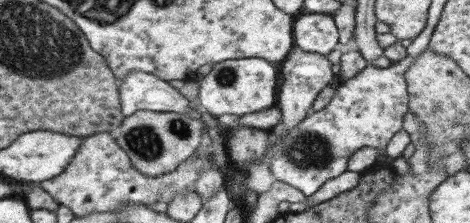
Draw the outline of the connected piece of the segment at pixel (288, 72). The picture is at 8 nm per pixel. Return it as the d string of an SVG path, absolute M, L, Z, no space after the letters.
M295 45L294 50L291 51L280 68L280 73L283 74L283 83L280 83L277 107L283 112L283 121L272 131L274 138L283 137L311 114L311 108L313 108L316 97L331 83L331 79L336 75L333 67L335 64L331 63L326 56L321 56L318 52L303 50Z

